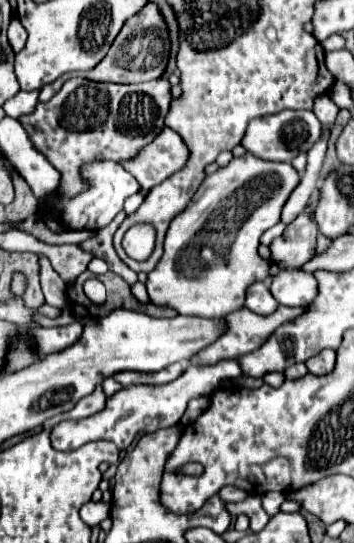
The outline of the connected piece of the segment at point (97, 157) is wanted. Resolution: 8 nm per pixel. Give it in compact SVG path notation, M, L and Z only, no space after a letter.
M81 77L69 79L61 91L47 103L39 103L35 113L19 121L27 129L33 145L61 173L57 191L63 197L75 197L87 189L81 179L81 165L93 161L129 161L139 155L165 127L163 119L171 107L171 85L165 77L137 83L97 83Z

